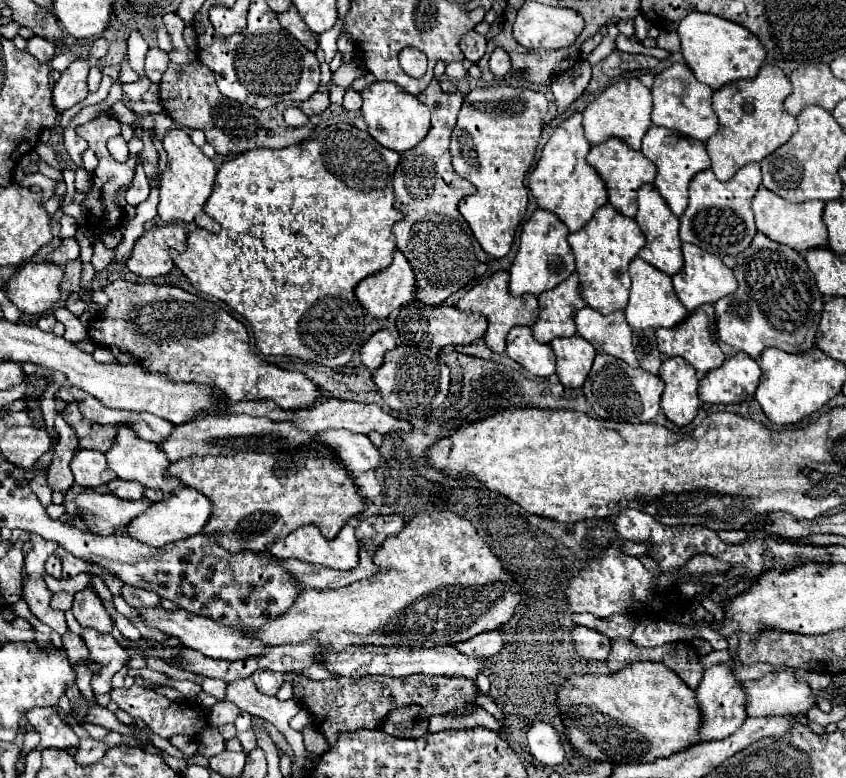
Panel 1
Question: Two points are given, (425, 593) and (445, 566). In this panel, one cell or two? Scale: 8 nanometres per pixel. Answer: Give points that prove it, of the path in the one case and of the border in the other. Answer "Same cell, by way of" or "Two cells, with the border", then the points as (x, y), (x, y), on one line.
Same cell, by way of (432, 577)

